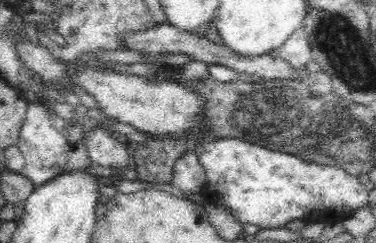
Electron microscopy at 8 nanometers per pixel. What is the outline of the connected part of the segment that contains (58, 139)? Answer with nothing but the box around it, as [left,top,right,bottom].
[16,100,72,187]

